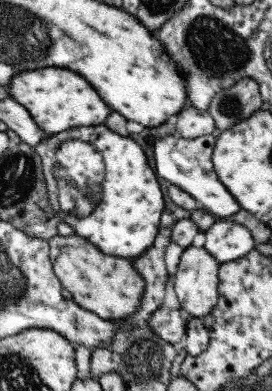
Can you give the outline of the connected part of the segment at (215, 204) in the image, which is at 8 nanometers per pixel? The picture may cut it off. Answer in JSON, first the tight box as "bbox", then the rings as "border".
{"bbox":[153,134,242,219],"border":[[[176,134],[155,138],[153,141],[153,159],[155,162],[155,175],[179,187],[195,198],[201,204],[201,209],[211,215],[230,219],[242,207],[237,200],[225,189],[214,172],[211,154],[215,138],[211,134],[193,137],[193,139],[178,137]]]}

